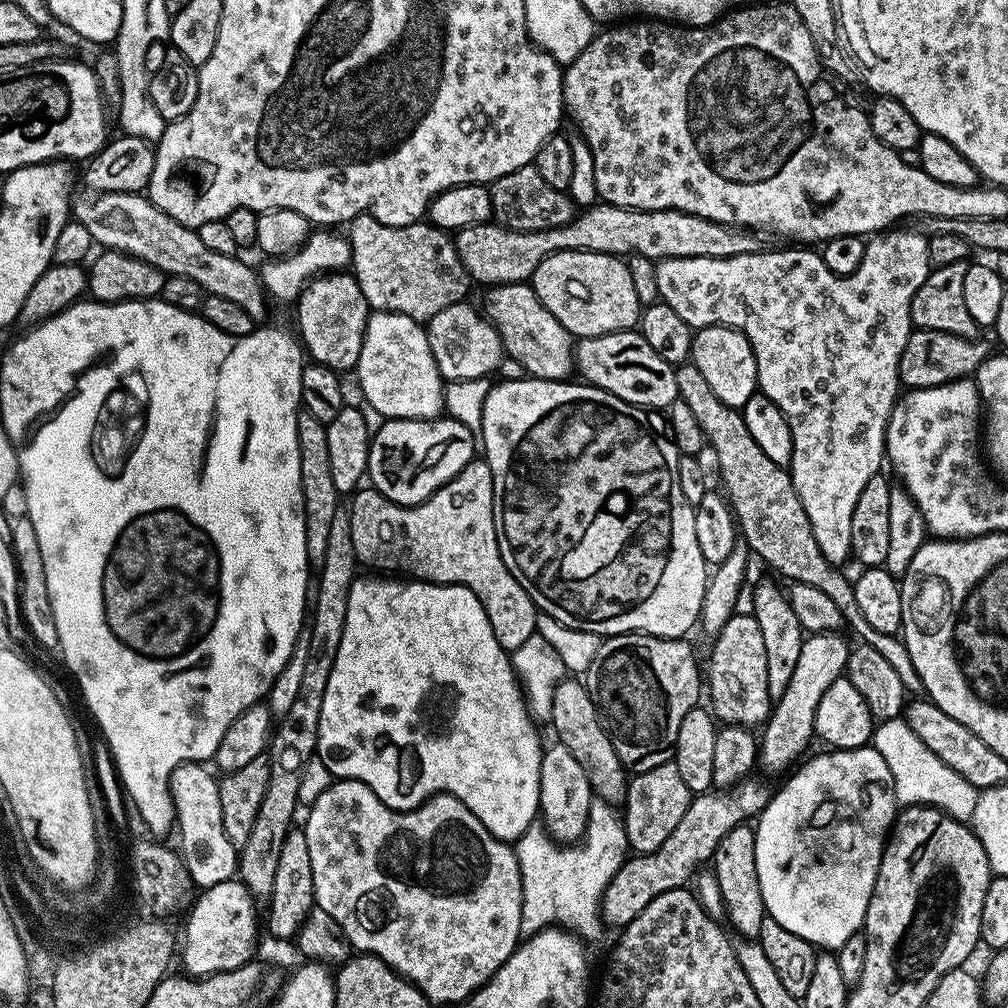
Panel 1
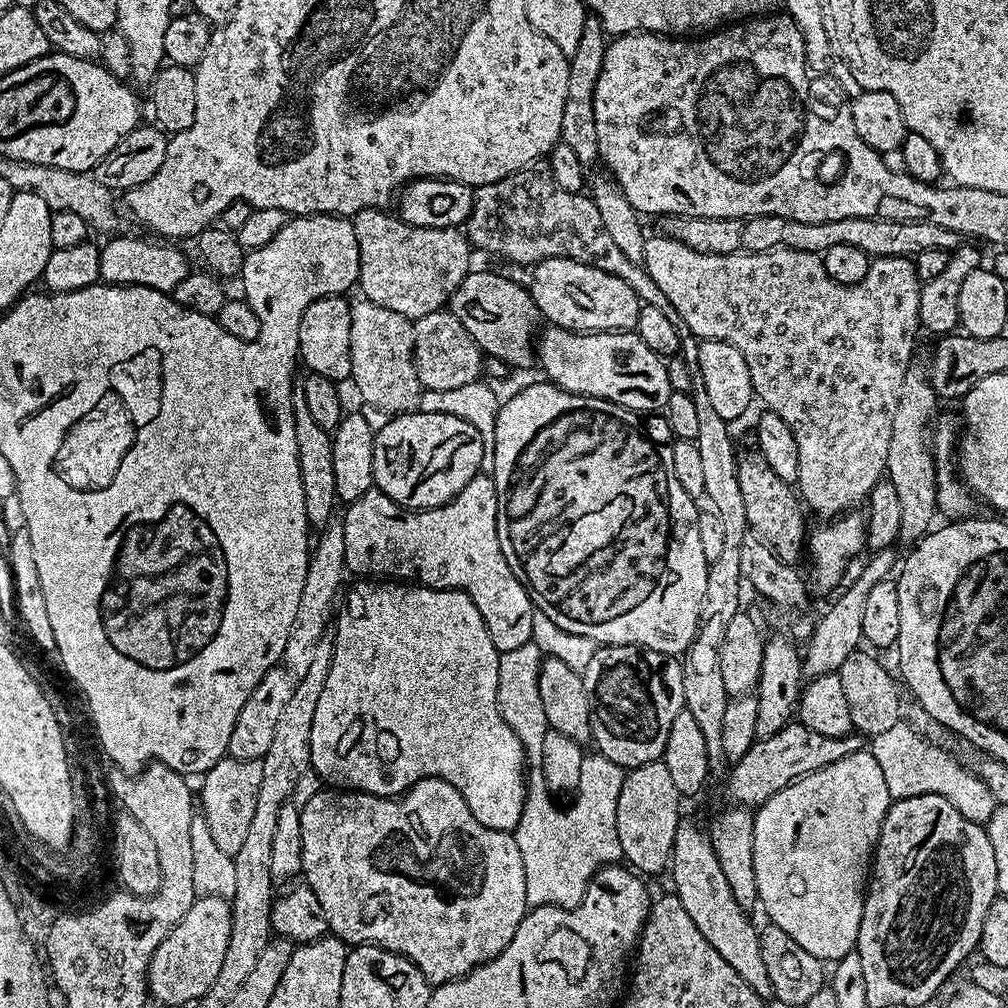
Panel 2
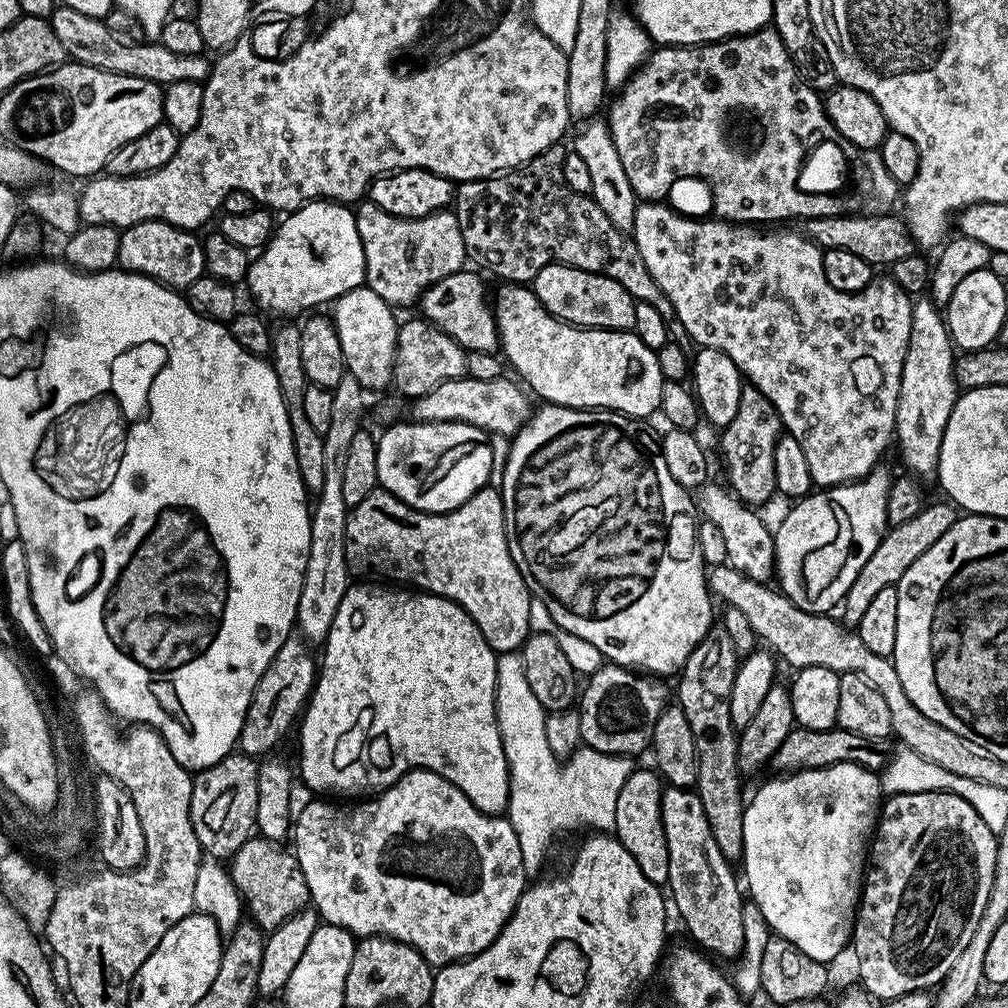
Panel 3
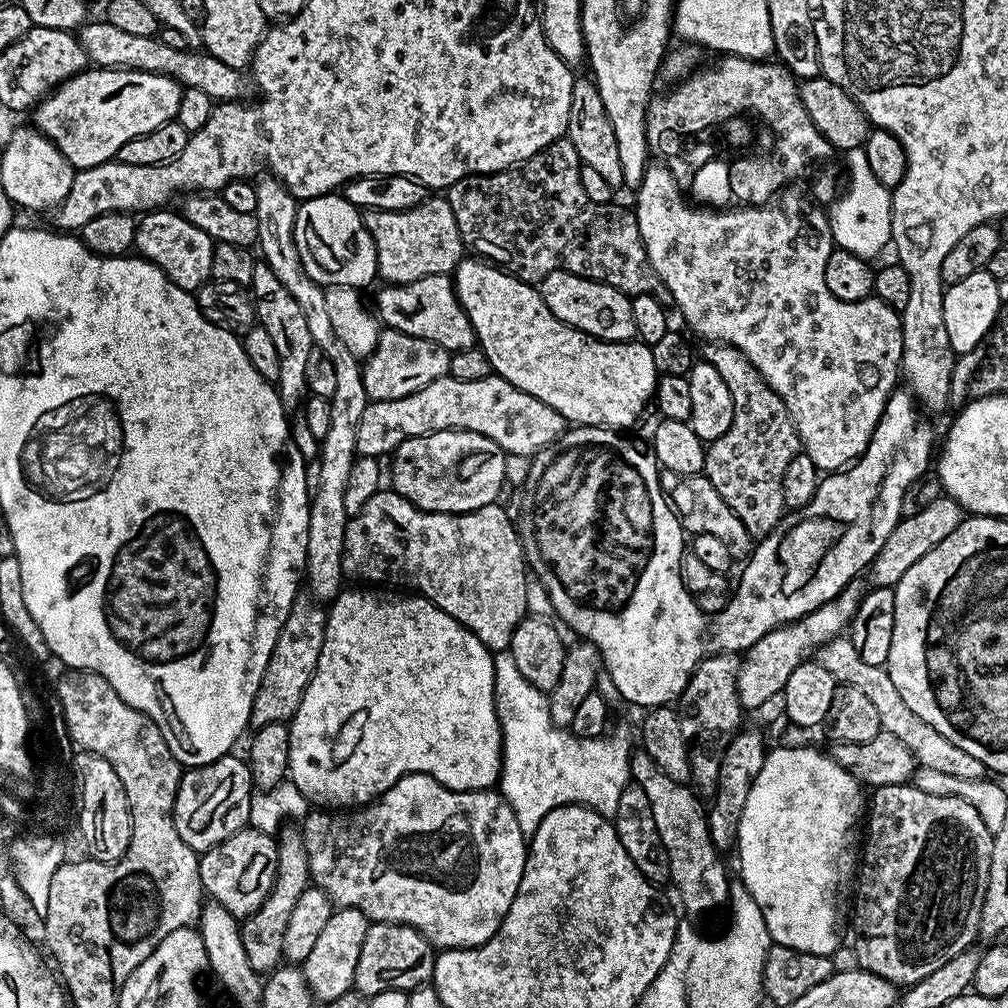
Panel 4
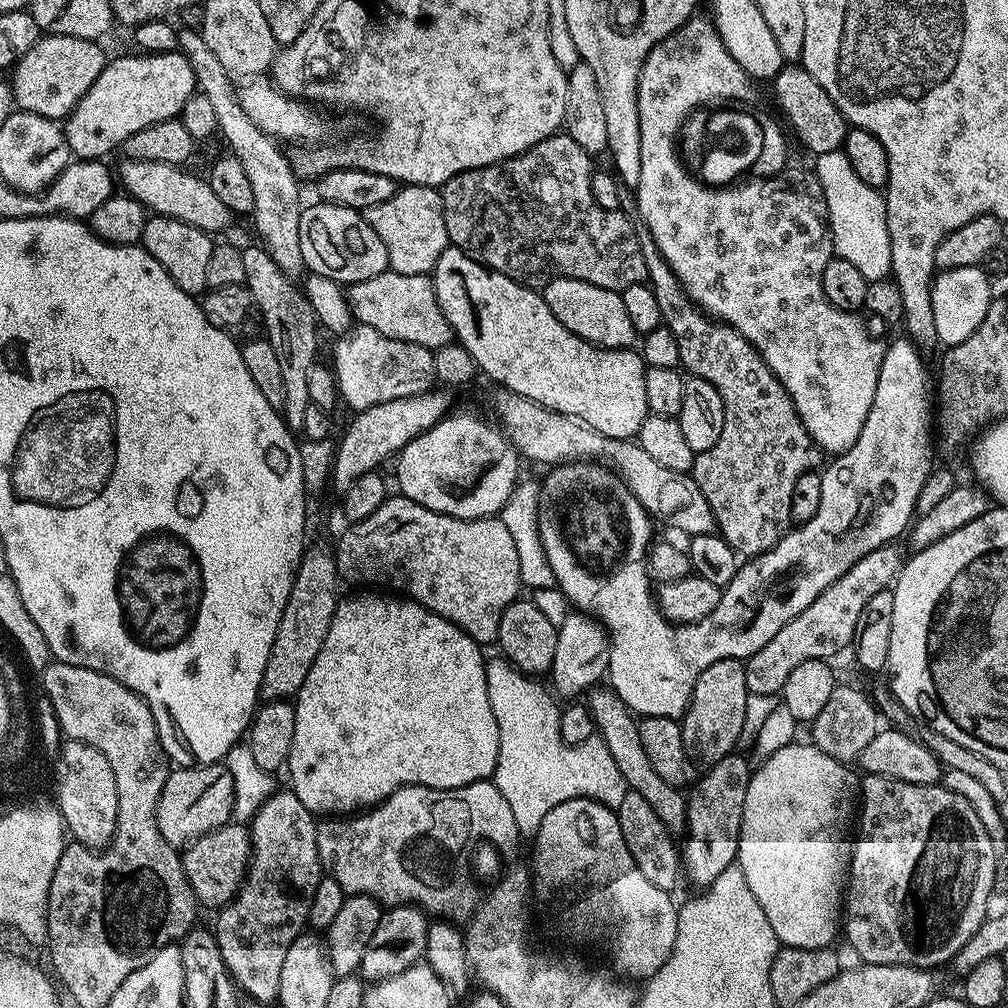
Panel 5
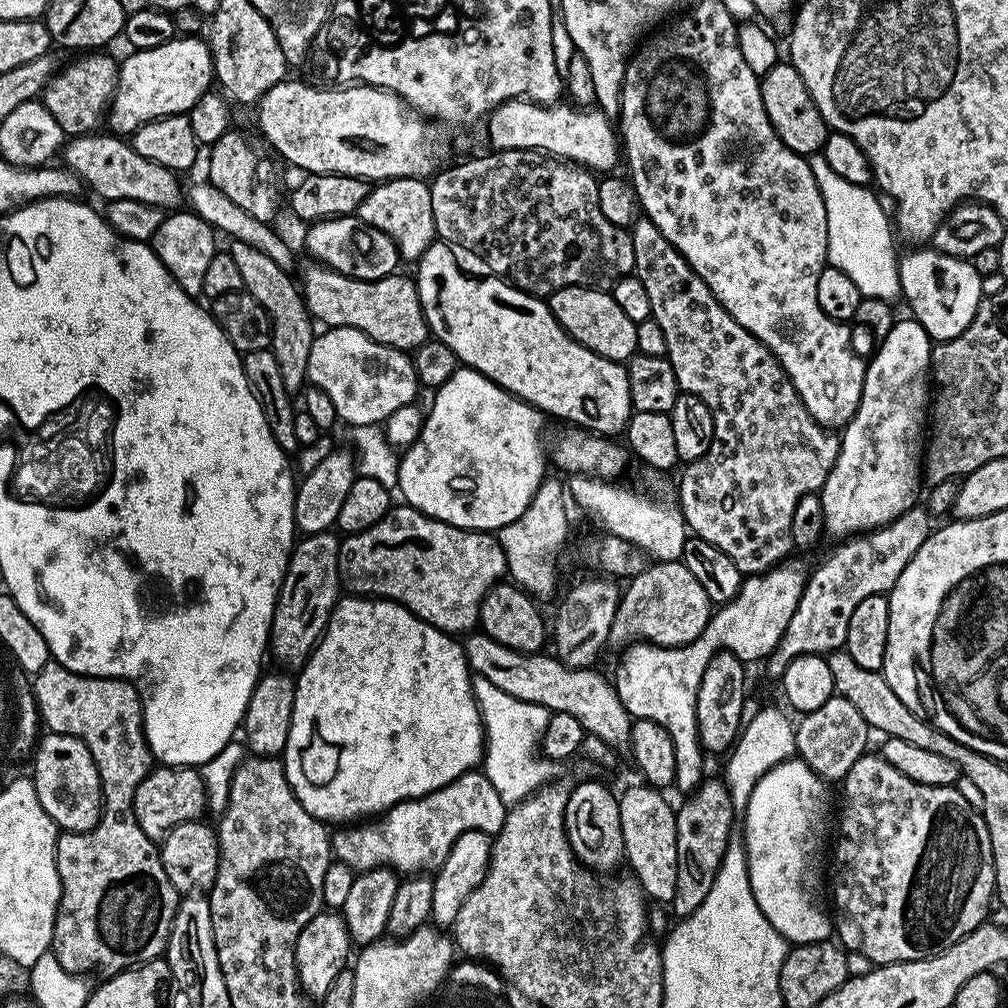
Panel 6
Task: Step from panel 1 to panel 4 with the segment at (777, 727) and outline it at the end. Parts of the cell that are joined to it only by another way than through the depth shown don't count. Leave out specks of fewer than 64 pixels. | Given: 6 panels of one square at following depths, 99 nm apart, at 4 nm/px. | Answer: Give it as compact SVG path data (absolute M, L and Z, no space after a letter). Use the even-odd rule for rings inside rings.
M942 494L938 498L934 498L934 502L930 502L930 506L926 506L926 510L900 519L894 526L894 530L890 530L890 538L886 538L886 542L882 542L882 550L878 550L878 554L871 562L871 587L895 588L902 578L902 574L906 574L906 570L910 570L910 566L914 566L914 562L918 562L918 558L930 554L930 550L934 546L938 546L938 542L942 542L942 538L954 534L954 530L958 530L958 526L965 518L966 513L963 506L953 496Z

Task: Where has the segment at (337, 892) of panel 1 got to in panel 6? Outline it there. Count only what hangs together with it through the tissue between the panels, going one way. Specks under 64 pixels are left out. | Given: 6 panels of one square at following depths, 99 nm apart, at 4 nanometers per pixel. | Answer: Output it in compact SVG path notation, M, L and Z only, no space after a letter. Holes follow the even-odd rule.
M473 770L430 794L420 796L416 800L403 800L401 804L396 804L383 813L382 818L341 827L344 828L341 832L333 831L330 836L332 854L339 863L350 866L357 873L369 872L371 868L391 868L397 874L432 874L446 862L454 842L462 833L478 830L495 834L504 824L505 815L506 805L498 790L494 790L483 771Z

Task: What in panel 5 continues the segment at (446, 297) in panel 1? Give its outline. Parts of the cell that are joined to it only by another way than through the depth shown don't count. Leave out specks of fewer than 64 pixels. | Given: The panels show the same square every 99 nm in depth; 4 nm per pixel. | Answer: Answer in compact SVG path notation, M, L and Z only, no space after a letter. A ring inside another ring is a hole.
M426 184L397 187L395 194L386 198L386 202L363 209L362 215L374 234L382 238L382 246L386 246L388 255L388 267L398 274L422 276L431 273L440 255L450 246L442 198L435 187Z

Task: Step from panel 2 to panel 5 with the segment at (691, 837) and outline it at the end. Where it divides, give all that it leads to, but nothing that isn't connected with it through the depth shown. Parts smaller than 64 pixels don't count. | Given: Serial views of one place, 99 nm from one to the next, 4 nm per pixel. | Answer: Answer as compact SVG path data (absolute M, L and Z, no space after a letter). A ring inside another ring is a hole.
M608 686L597 687L587 697L586 704L599 735L607 742L610 754L614 754L614 762L618 762L618 770L622 770L622 778L626 778L629 789L642 794L642 798L650 802L654 814L662 818L669 832L683 833L688 827L688 801L685 793L681 789L670 786L670 782L663 780L654 771L654 765L650 763L650 757L642 746L642 738L638 734L638 720L632 709L626 707L620 695Z

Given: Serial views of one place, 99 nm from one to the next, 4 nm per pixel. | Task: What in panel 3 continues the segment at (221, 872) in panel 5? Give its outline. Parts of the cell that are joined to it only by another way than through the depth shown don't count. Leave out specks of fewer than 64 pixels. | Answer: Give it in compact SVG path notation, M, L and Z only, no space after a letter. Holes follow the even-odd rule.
M250 838L230 857L230 871L234 886L240 891L246 901L246 912L251 921L265 933L273 932L286 918L298 914L303 908L309 907L310 897L306 886L306 874L302 874L302 866L298 866L295 855L288 852L284 846L278 846L277 841L263 838Z

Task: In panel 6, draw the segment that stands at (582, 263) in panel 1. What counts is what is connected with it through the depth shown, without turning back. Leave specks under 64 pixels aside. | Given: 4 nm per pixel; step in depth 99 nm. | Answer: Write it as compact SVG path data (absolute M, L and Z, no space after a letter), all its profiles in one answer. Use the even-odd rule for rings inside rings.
M575 284L557 288L547 297L546 303L565 332L594 354L621 362L627 362L637 355L637 324L626 318L626 313L618 307L618 302L614 302L611 291L600 286Z

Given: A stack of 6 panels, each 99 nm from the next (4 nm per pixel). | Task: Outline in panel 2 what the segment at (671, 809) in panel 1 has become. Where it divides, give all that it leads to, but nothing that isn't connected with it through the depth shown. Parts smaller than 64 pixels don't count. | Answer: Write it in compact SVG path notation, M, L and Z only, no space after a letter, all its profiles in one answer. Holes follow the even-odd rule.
M663 759L646 762L646 766L638 766L625 775L622 790L618 790L618 818L616 819L618 842L622 846L623 859L629 860L627 863L637 873L648 877L654 875L655 872L662 871L663 868L665 871L669 867L672 859L672 847L674 846L674 834L682 819L680 803L682 803L680 791L674 786L674 781L670 779Z

